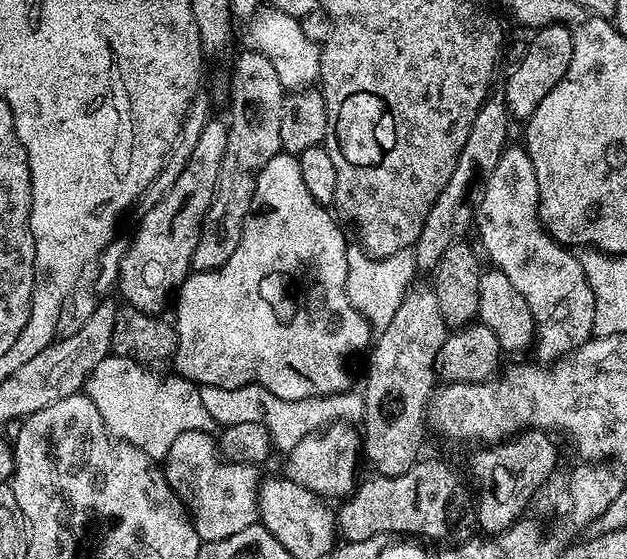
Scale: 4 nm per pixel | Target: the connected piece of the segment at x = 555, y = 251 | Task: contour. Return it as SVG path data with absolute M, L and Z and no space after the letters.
M506 147L505 153L497 159L497 165L488 169L489 181L481 192L481 201L475 204L475 233L481 239L480 247L489 251L492 263L525 296L527 306L531 306L531 314L535 325L535 349L538 357L552 362L562 354L568 354L584 344L594 335L595 314L597 303L595 294L587 282L587 274L583 270L580 259L572 256L566 245L560 244L545 231L541 223L541 215L537 212L539 206L539 182L535 178L535 166L524 147Z

